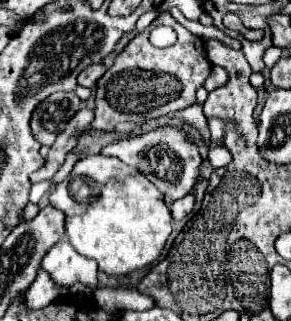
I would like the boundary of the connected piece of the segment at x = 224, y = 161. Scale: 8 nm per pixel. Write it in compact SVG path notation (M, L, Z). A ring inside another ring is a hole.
M216 146L216 148L212 148L208 152L208 160L210 160L212 168L222 168L222 166L228 166L230 164L232 156L230 156L230 152L224 146Z

